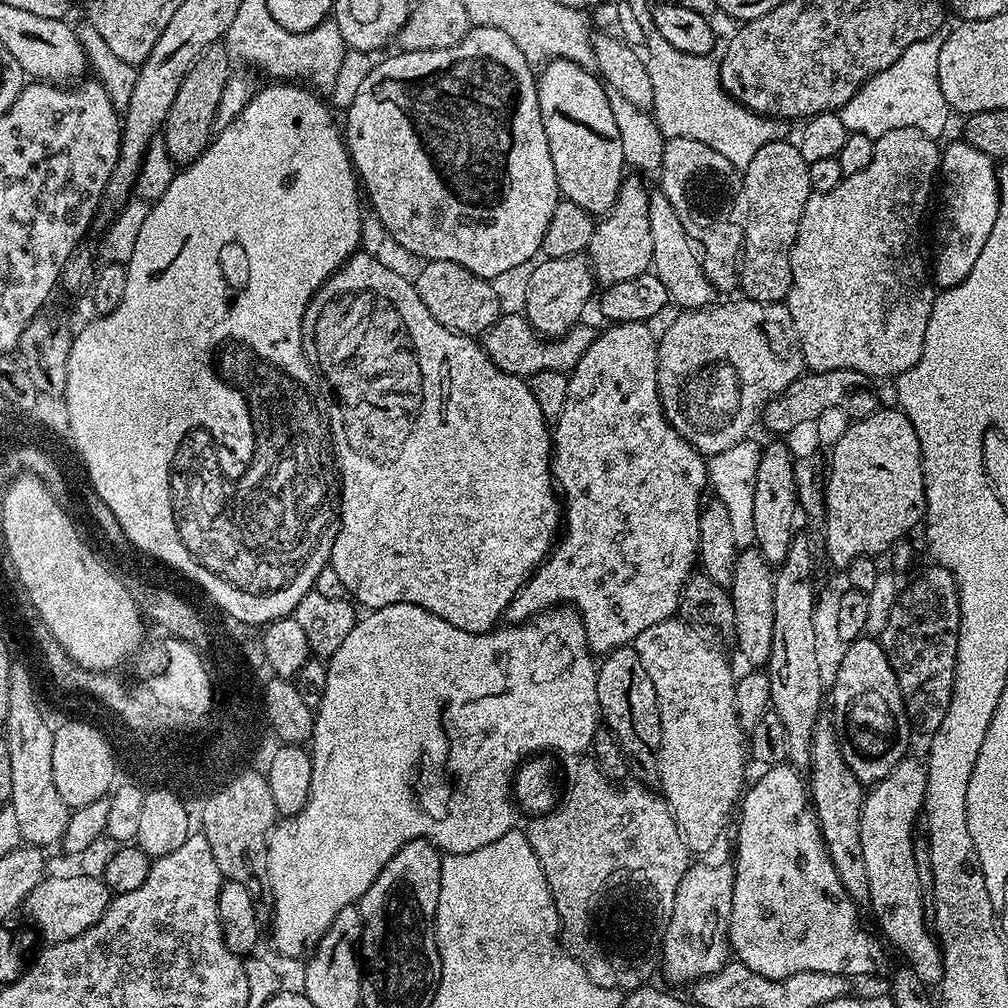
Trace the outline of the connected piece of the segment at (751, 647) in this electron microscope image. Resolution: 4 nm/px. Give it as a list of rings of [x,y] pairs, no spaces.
[[[749,548],[741,549],[737,553],[735,570],[732,572],[732,582],[729,588],[731,605],[734,606],[734,632],[733,641],[736,640],[736,646],[741,656],[750,663],[751,667],[762,668],[767,665],[770,656],[770,650],[773,649],[774,634],[774,600],[773,600],[773,582],[774,572],[771,565],[765,562],[765,558],[759,552],[759,549]]]

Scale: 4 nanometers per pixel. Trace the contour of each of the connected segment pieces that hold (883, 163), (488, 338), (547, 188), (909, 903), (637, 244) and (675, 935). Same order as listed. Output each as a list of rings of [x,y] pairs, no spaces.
[[[902,126],[898,130],[890,130],[886,134],[875,137],[874,158],[870,158],[870,166],[859,174],[844,177],[843,182],[834,186],[829,192],[813,192],[806,202],[806,210],[802,214],[802,222],[798,226],[796,241],[792,247],[790,270],[792,285],[788,291],[787,305],[790,318],[794,322],[794,330],[802,345],[804,363],[811,371],[829,372],[830,370],[858,370],[862,374],[879,378],[889,376],[895,378],[906,370],[910,370],[922,358],[922,346],[926,338],[926,326],[930,322],[930,310],[938,292],[930,279],[930,268],[924,264],[924,252],[920,249],[920,227],[924,224],[924,215],[928,212],[928,199],[932,196],[932,183],[937,183],[940,171],[942,148],[933,137],[922,134],[914,126]]]
[[[504,314],[494,322],[494,326],[490,326],[482,333],[482,347],[484,353],[494,362],[494,366],[498,366],[498,370],[511,376],[529,378],[539,371],[558,371],[568,374],[574,366],[578,366],[578,358],[586,354],[586,350],[598,335],[597,329],[584,327],[572,328],[565,336],[545,338],[529,326],[527,316]]]
[[[469,27],[468,33],[457,44],[442,50],[400,50],[397,53],[397,56],[386,57],[381,64],[380,61],[373,63],[354,97],[354,102],[351,102],[346,110],[348,121],[343,121],[342,124],[342,135],[348,145],[348,157],[352,159],[352,167],[362,185],[367,203],[368,200],[372,203],[371,211],[381,220],[386,233],[389,233],[398,245],[420,256],[424,262],[458,262],[483,280],[495,281],[496,276],[504,276],[507,272],[522,267],[527,260],[535,261],[544,247],[550,218],[554,218],[554,210],[562,197],[558,178],[554,174],[554,158],[550,158],[550,142],[546,142],[546,130],[542,126],[542,114],[538,110],[533,65],[523,56],[509,35],[494,28]]]
[[[912,759],[900,760],[889,776],[867,789],[862,806],[862,830],[860,831],[862,858],[866,858],[866,875],[870,878],[870,898],[872,899],[870,911],[876,915],[876,920],[884,931],[883,939],[889,945],[892,943],[904,955],[903,963],[912,968],[914,974],[918,974],[918,978],[922,978],[924,984],[936,986],[944,977],[944,954],[940,951],[940,945],[930,931],[929,921],[924,916],[921,889],[918,886],[918,866],[914,862],[916,820],[918,824],[922,816],[928,770],[921,761],[919,764],[918,761]]]
[[[636,174],[625,175],[620,181],[619,196],[611,210],[595,223],[594,234],[586,249],[593,277],[603,287],[630,281],[651,269],[653,242],[649,220],[650,188],[632,175]]]
[[[691,863],[678,884],[674,910],[663,935],[660,972],[670,982],[695,983],[716,973],[730,958],[728,943],[729,918],[733,910],[733,878],[731,865],[712,866]]]

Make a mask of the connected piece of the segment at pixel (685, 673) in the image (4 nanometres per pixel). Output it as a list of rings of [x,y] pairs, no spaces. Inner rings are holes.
[[[680,618],[654,622],[654,626],[638,634],[634,647],[643,669],[650,676],[654,690],[657,691],[660,707],[658,788],[667,800],[668,809],[672,811],[689,849],[696,853],[710,851],[719,842],[728,819],[731,816],[733,819],[734,809],[746,788],[744,767],[750,764],[750,748],[746,743],[746,731],[739,724],[738,714],[735,712],[737,677],[732,676],[732,668],[722,653],[715,652],[708,644],[699,644],[698,641],[692,640],[691,630],[693,631]]]

